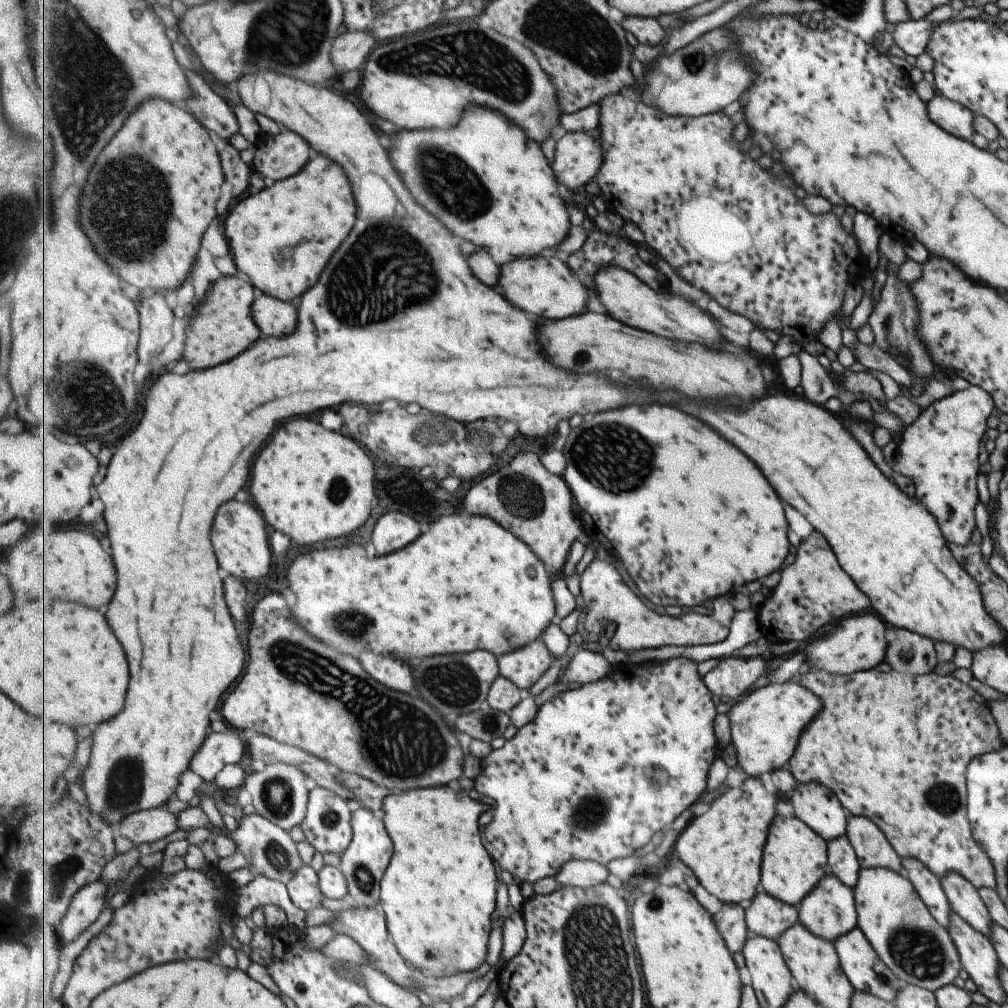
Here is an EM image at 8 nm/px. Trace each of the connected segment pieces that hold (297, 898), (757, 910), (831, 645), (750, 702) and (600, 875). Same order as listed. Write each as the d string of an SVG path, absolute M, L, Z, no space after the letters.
M304 865L287 886L293 902L303 911L319 908L326 897L320 887L319 872L310 865Z
M767 891L746 905L746 921L751 935L779 938L799 921L799 907L773 898Z
M869 612L857 614L853 618L845 618L845 622L841 624L841 628L837 632L816 635L803 645L801 653L806 654L809 664L819 666L825 672L851 674L857 670L869 670L869 668L877 666L879 662L883 662L883 658L885 658L887 642L883 638L883 632L885 632L885 626L877 616L873 616Z
M795 682L770 683L753 691L753 694L749 694L744 701L736 702L728 710L727 716L731 724L732 745L736 748L740 767L749 777L763 776L763 774L771 775L774 771L783 768L787 762L791 762L796 753L797 745L800 744L802 730L810 723L809 720L815 716L815 712L819 708L821 708L819 698Z
M581 859L580 861L569 861L564 864L555 880L565 887L588 889L607 882L609 873L610 870L604 864Z

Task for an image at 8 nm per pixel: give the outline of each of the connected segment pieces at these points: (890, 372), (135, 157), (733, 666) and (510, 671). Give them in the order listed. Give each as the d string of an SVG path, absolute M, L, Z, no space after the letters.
M856 339L853 352L856 361L866 369L883 372L883 374L887 374L889 378L892 378L898 386L910 388L912 382L910 374L894 358L876 347L875 343L862 344Z
M155 98L153 102L143 102L141 110L135 110L131 114L129 122L123 126L123 130L119 130L117 138L113 138L109 142L109 146L101 152L101 158L97 160L97 166L93 168L93 174L89 176L85 196L83 196L83 226L85 226L87 234L93 238L97 252L113 266L113 270L117 270L121 274L123 280L145 282L155 290L175 290L187 280L187 276L189 276L189 272L191 272L191 268L197 260L197 254L201 250L201 240L205 236L205 230L209 228L211 220L217 216L217 200L219 200L223 184L225 184L225 174L223 174L221 162L220 144L210 130L200 119L191 115L187 110L179 108L175 103L162 98Z
M728 656L719 660L715 670L705 676L709 690L714 696L729 696L739 698L763 676L767 670L766 660L761 657Z
M541 638L499 657L501 675L517 683L527 693L552 668L552 651Z

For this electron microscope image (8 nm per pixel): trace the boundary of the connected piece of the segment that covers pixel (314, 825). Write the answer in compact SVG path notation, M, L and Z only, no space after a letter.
M315 787L310 793L308 801L308 813L303 821L302 829L306 834L306 840L315 850L325 853L337 853L342 855L352 844L354 830L352 827L354 805L340 794L325 787Z

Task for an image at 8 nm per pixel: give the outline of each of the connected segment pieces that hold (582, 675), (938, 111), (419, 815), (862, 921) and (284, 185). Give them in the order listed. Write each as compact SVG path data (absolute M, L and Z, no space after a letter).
M579 648L566 666L564 679L581 685L594 683L605 678L611 672L611 668L614 668L613 664L609 664L601 652L595 653Z
M936 94L926 102L926 110L929 118L945 132L971 140L974 130L972 127L973 113L962 104L946 99L941 94Z
M451 784L451 786L439 786L439 788L425 788L425 790L411 789L409 792L393 794L393 796L389 796L384 800L381 815L394 842L394 855L382 878L382 893L380 894L380 902L382 908L385 909L387 921L389 921L389 932L393 942L409 964L420 971L430 970L433 976L438 979L479 969L485 960L484 957L489 952L490 934L491 930L493 930L491 928L491 914L497 908L497 868L495 868L495 862L491 858L492 854L487 852L488 848L485 848L483 842L481 842L479 818L483 814L483 805L486 806L486 811L491 810L491 804L480 801L472 793L459 790L454 784Z
M885 867L860 868L856 883L851 889L855 893L856 928L864 933L881 962L901 982L927 989L933 993L939 987L951 984L955 980L961 970L961 963L948 930L929 914L924 902L919 898L907 877Z
M319 156L293 178L279 180L273 184L273 188L267 188L267 192L263 190L255 196L249 194L249 198L241 200L239 206L229 214L225 232L235 254L235 262L239 270L249 274L250 282L267 295L291 302L319 282L329 258L343 244L343 240L347 240L355 222L357 202L345 170L337 162L329 162L329 158Z

